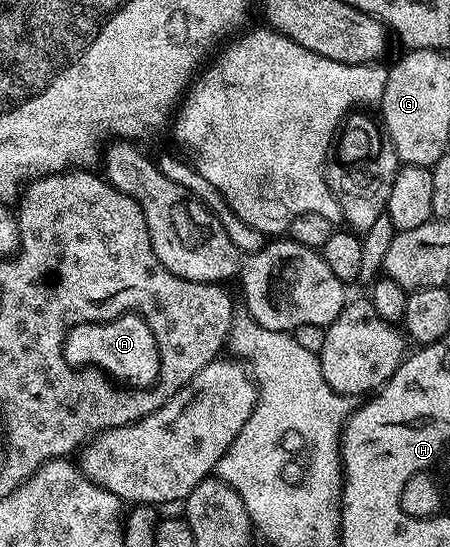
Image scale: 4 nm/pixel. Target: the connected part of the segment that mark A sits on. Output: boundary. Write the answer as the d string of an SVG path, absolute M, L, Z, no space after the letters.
M132 313L100 323L79 322L68 328L62 345L64 359L76 367L96 367L128 387L150 387L161 372L157 339L141 316Z

